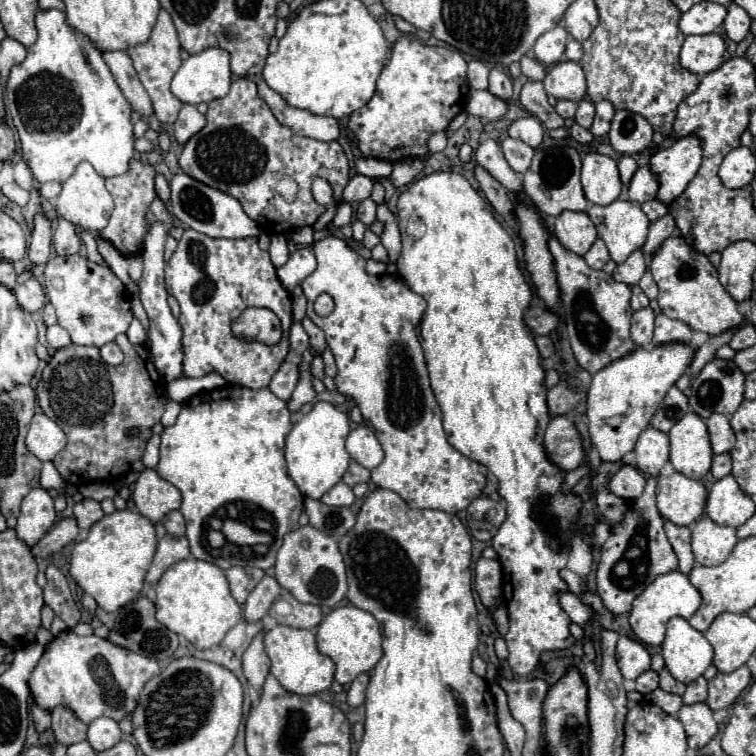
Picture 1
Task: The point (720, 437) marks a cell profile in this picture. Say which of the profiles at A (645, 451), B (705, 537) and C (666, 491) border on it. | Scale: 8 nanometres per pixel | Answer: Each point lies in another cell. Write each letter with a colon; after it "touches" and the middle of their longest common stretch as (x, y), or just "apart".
A: apart
B: apart
C: apart

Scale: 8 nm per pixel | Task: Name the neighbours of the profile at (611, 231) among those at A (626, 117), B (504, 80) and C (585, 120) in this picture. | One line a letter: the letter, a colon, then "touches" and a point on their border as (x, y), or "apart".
A: apart
B: apart
C: apart

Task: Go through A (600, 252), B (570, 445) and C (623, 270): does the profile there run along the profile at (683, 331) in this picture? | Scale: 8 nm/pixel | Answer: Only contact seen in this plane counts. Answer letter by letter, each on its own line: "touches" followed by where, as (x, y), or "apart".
A: apart
B: apart
C: apart

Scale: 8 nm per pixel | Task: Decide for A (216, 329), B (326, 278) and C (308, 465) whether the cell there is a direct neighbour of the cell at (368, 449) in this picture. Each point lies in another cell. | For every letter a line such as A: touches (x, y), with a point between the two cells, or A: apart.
A: apart
B: touches (378, 442)
C: touches (345, 443)

